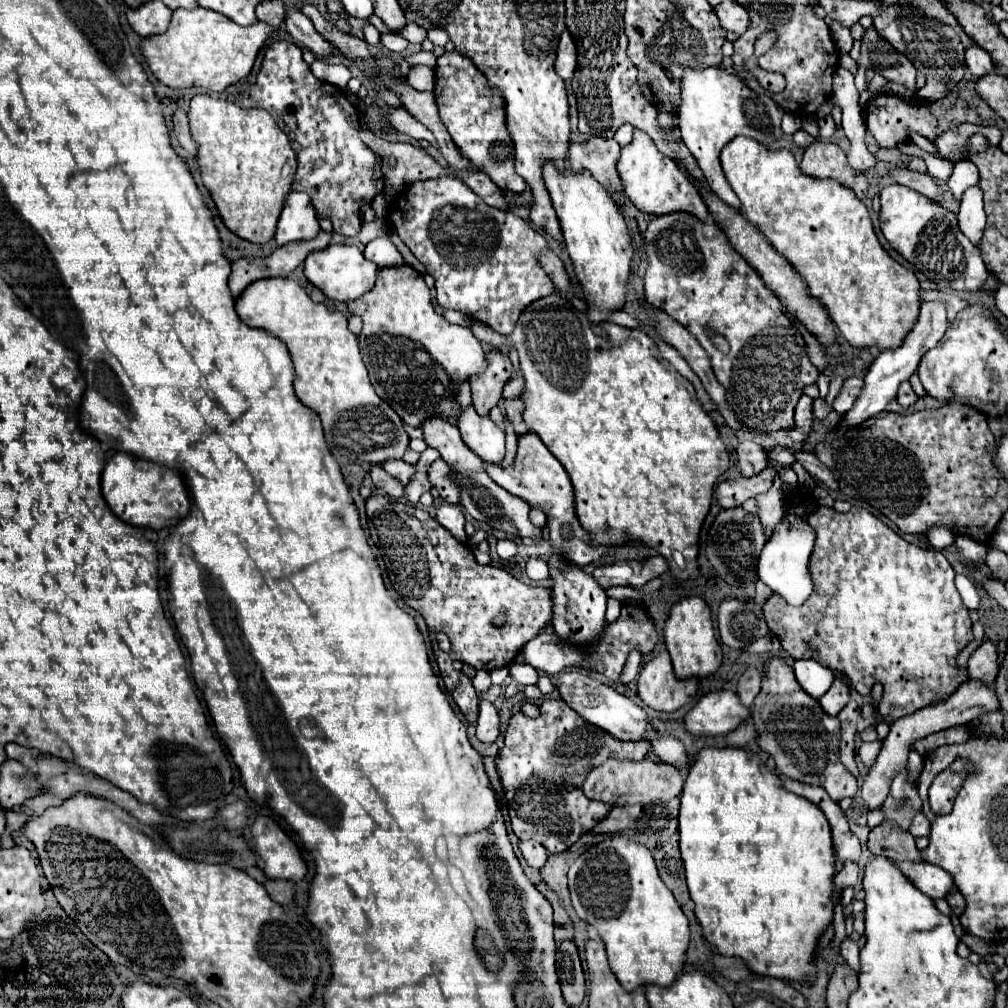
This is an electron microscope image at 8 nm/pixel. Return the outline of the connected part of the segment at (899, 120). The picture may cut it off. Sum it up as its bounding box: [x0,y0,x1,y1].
[865,95,959,147]

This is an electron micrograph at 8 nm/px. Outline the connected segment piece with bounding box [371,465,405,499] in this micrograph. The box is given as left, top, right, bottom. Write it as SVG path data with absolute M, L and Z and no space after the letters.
M375 465L375 467L371 469L371 479L373 479L373 485L375 485L377 493L381 493L381 495L387 495L387 497L393 497L393 499L399 499L399 497L405 495L405 493L403 493L403 485L397 483L397 481L395 481L389 473L385 473L383 467L379 467L379 465Z

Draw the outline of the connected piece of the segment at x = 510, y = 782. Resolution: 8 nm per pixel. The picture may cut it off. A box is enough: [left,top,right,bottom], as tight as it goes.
[497,699,651,853]

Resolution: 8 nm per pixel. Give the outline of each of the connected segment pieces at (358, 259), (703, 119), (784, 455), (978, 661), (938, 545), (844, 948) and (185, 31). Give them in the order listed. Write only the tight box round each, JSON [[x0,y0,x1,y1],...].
[[305,245,379,301],[677,65,783,207],[769,447,795,467],[967,641,997,685],[927,527,955,551],[841,939,861,971],[141,7,273,93]]

